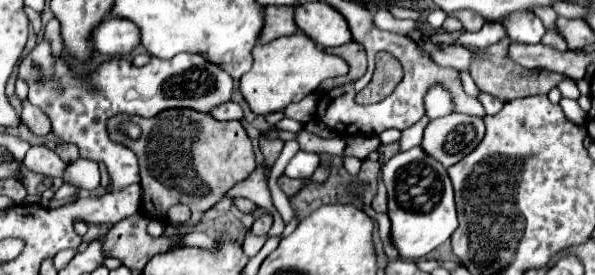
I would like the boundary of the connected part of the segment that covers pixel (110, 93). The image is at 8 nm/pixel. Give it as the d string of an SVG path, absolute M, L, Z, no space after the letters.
M41 38L37 46L29 52L29 56L21 58L19 62L19 78L27 82L29 94L27 100L35 106L39 106L45 116L51 120L53 134L67 144L75 144L79 148L79 156L95 162L103 162L109 172L109 184L111 192L119 192L129 184L139 182L139 164L137 156L131 150L121 150L121 144L115 144L109 134L107 134L107 120L119 112L127 114L137 114L143 118L153 118L163 110L169 108L191 108L197 112L209 112L211 108L225 104L231 100L233 92L233 80L227 76L227 72L221 72L219 66L203 60L203 56L191 56L191 54L179 54L173 60L151 60L147 66L137 68L133 62L123 60L123 58L113 58L103 64L99 64L93 72L89 74L77 74L73 68L67 64L63 58L55 58L51 54L49 40Z

